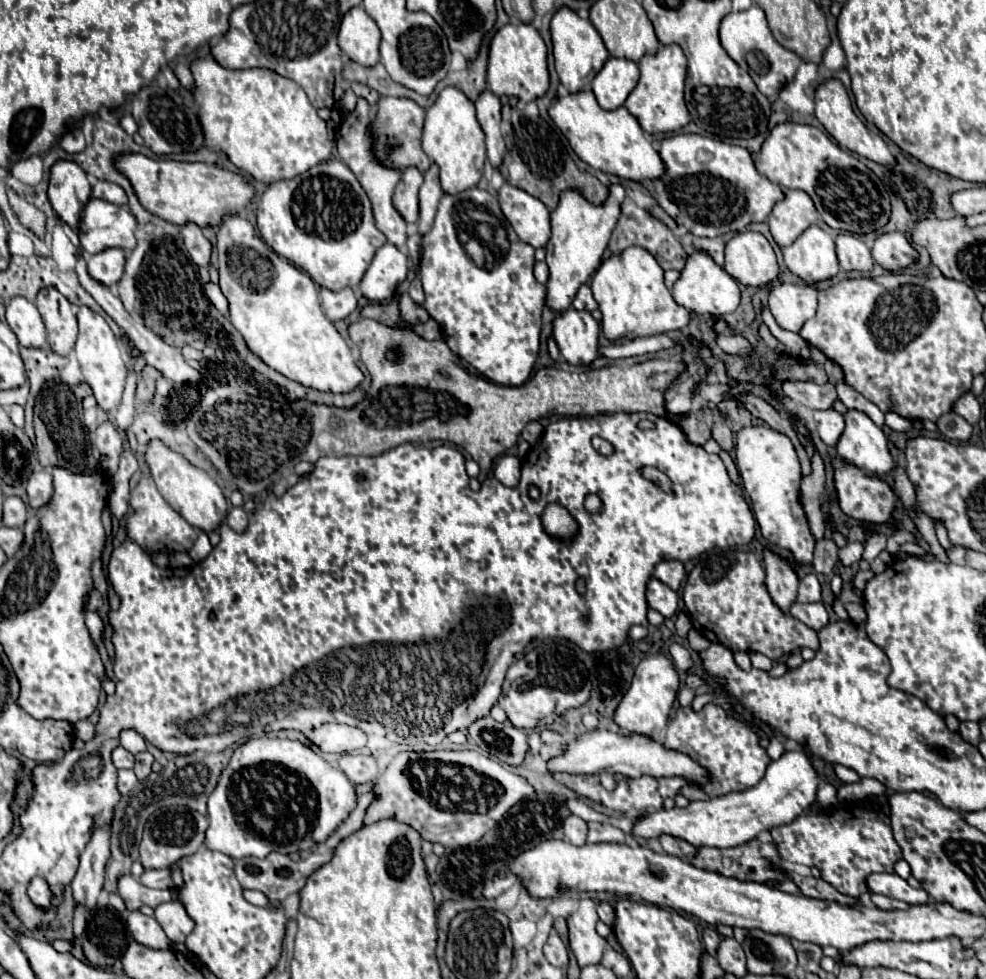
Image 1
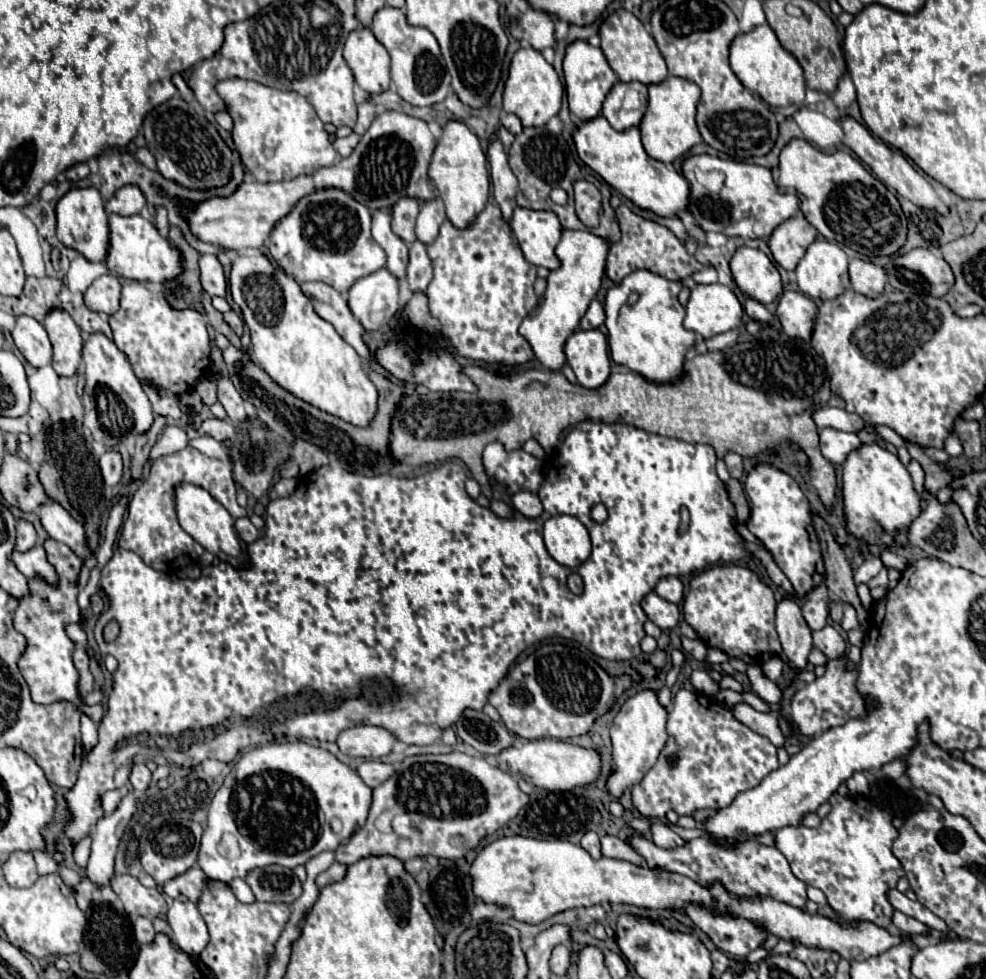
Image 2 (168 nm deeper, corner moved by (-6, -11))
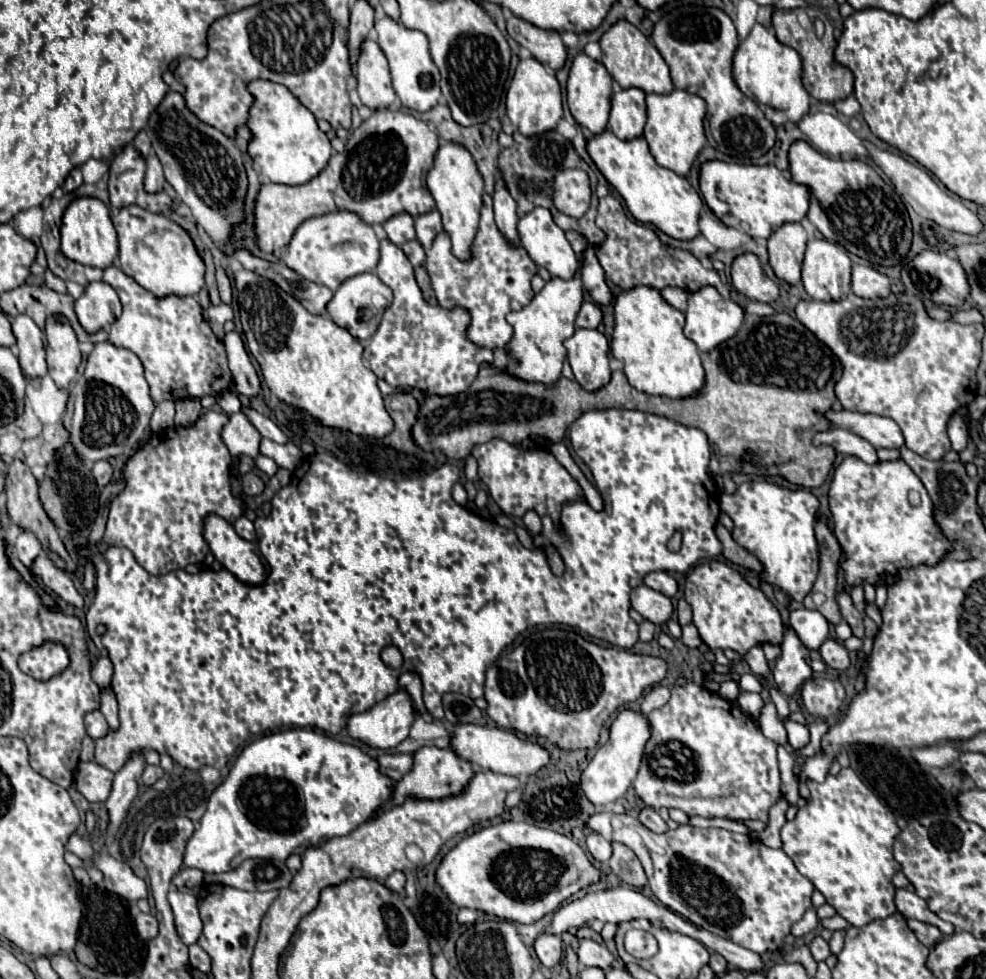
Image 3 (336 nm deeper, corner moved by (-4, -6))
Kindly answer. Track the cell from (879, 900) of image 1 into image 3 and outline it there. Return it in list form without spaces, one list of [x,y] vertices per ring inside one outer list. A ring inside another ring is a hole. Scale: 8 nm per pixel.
[[[907,919],[907,925],[909,929],[915,933],[915,937],[927,945],[927,947],[933,947],[943,935],[941,931],[935,927],[935,925],[929,925],[929,923],[923,923],[923,921],[917,921],[917,919]]]

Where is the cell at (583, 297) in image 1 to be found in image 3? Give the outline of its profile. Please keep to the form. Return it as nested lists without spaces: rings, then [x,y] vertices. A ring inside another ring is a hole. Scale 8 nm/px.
[[[585,301],[581,305],[581,311],[577,313],[577,321],[575,321],[575,327],[589,327],[589,329],[595,329],[599,323],[603,321],[603,313],[601,313],[601,307],[593,301]]]

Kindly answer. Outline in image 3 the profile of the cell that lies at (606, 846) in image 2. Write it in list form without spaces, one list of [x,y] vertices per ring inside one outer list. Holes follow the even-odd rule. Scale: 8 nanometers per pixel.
[[[613,843],[613,855],[609,859],[609,865],[611,865],[613,873],[617,873],[625,883],[629,883],[637,889],[647,885],[645,871],[643,871],[637,855],[627,845]]]

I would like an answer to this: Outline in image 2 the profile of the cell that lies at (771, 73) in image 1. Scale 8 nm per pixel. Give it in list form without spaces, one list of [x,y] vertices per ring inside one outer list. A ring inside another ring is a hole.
[[[761,24],[747,34],[739,34],[731,44],[731,68],[739,82],[753,94],[757,94],[763,102],[773,108],[789,108],[797,110],[805,100],[805,78],[803,68],[795,60],[791,52],[787,52],[769,24]]]

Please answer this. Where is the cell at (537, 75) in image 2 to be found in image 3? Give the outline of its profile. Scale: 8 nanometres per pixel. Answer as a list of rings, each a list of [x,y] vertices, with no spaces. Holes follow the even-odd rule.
[[[535,57],[521,59],[515,69],[513,81],[509,85],[505,105],[507,105],[507,117],[521,133],[525,133],[525,137],[533,133],[543,133],[545,129],[555,129],[557,121],[563,115],[559,81],[555,79],[555,75],[549,75],[547,69]]]

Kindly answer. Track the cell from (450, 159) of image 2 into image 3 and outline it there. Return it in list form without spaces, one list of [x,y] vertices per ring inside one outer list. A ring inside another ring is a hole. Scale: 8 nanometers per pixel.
[[[443,143],[435,155],[433,167],[427,173],[427,187],[435,197],[437,209],[443,217],[443,229],[449,233],[453,241],[453,253],[459,259],[469,259],[471,241],[477,233],[479,211],[481,211],[481,195],[483,195],[483,177],[477,169],[473,155],[461,143]]]

